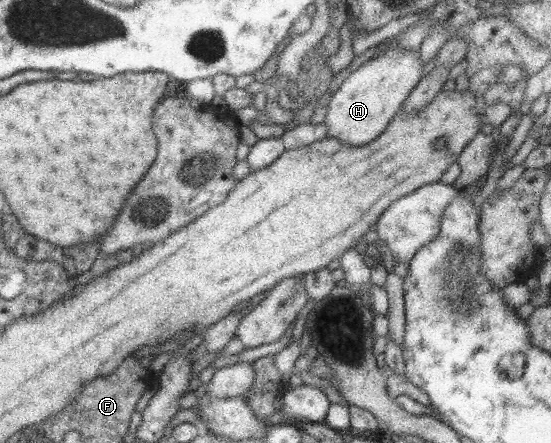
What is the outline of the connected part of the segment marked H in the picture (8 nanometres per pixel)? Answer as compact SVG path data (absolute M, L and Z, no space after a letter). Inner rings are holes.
M402 47L388 49L364 62L357 70L351 72L338 90L333 93L324 122L327 126L326 138L336 137L339 141L345 142L346 145L352 146L362 146L378 138L386 130L390 121L399 113L414 87L418 82L421 82L424 65L419 48L411 51Z

